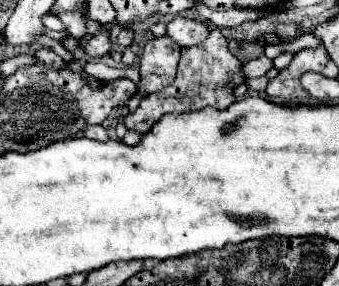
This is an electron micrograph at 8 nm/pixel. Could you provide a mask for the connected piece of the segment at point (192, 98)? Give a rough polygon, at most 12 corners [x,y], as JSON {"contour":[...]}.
{"contour":[[213,29],[181,49],[175,81],[125,117],[145,135],[165,113],[227,109],[243,81]]}

